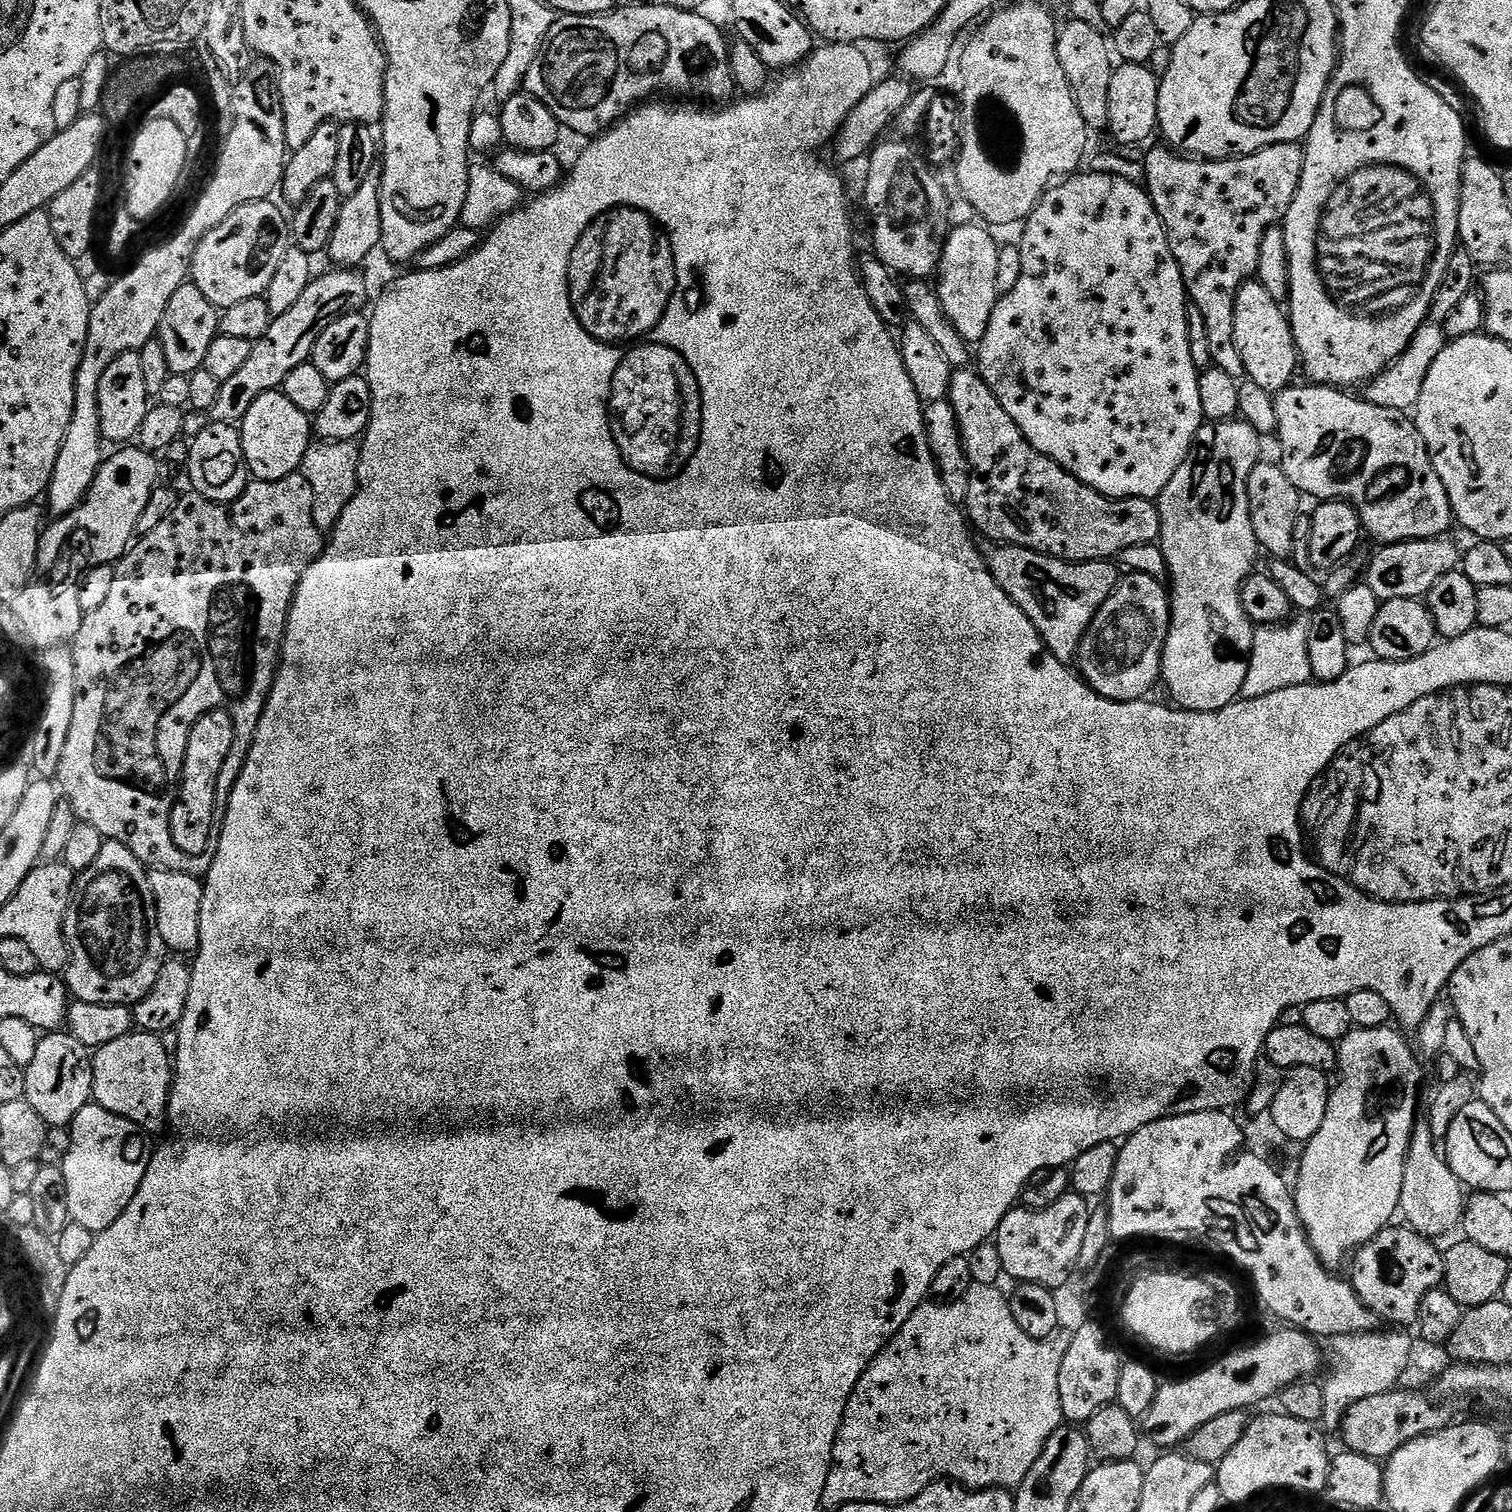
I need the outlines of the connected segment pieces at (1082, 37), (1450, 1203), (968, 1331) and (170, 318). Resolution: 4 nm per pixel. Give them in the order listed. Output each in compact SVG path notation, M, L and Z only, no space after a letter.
M1069 19L1067 23L1056 34L1058 62L1062 62L1062 70L1066 74L1066 82L1070 82L1078 114L1082 114L1088 129L1107 129L1110 118L1110 78L1114 71L1114 52L1109 37L1107 40L1101 29L1086 26L1086 22Z
M1439 1147L1428 1152L1428 1160L1409 1158L1404 1161L1402 1194L1399 1211L1404 1212L1407 1227L1420 1236L1437 1238L1444 1236L1452 1227L1461 1223L1464 1214L1466 1189L1460 1179L1450 1170L1447 1159Z
M973 1282L970 1290L962 1294L962 1298L953 1304L933 1304L925 1302L920 1305L910 1318L906 1318L906 1326L894 1334L892 1341L872 1359L872 1364L862 1374L858 1386L854 1386L852 1397L848 1400L846 1414L842 1418L842 1426L836 1435L832 1451L832 1465L826 1478L826 1490L822 1490L821 1509L839 1510L847 1504L905 1504L914 1499L929 1484L947 1478L969 1490L981 1488L1007 1488L1015 1490L1030 1474L1034 1462L1042 1454L1050 1434L1058 1430L1064 1423L1062 1414L1062 1398L1058 1398L1058 1370L1062 1370L1062 1358L1066 1358L1069 1337L1057 1334L1049 1340L1035 1340L1025 1334L1018 1322L1014 1322L1014 1314L1010 1310L1010 1299L1000 1293L999 1287L990 1284Z
M185 282L174 290L174 298L166 306L162 314L158 339L162 351L166 354L166 366L173 376L191 376L192 373L201 371L204 367L206 350L210 350L210 342L220 335L220 312L198 290L198 286L191 282Z

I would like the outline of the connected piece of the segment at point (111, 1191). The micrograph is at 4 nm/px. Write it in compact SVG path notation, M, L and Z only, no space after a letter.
M89 1102L73 1118L70 1131L70 1154L63 1162L66 1178L66 1202L71 1223L86 1226L94 1233L106 1231L124 1213L138 1194L142 1178L152 1161L153 1149L148 1148L145 1133L134 1122L118 1114L110 1114L101 1104Z

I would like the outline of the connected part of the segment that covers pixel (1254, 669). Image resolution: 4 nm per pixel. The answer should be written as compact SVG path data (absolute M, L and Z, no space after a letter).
M1303 619L1294 620L1283 624L1265 624L1255 629L1249 669L1240 692L1243 699L1266 698L1266 694L1278 694L1278 690L1302 686L1312 680L1310 649L1306 646L1308 626Z

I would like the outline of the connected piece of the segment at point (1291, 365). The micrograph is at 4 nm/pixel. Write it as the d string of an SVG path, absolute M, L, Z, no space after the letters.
M1258 282L1243 284L1236 295L1234 306L1234 342L1242 354L1244 376L1253 380L1262 390L1279 394L1298 376L1300 356L1292 333L1292 322L1281 301L1270 298L1270 293Z

